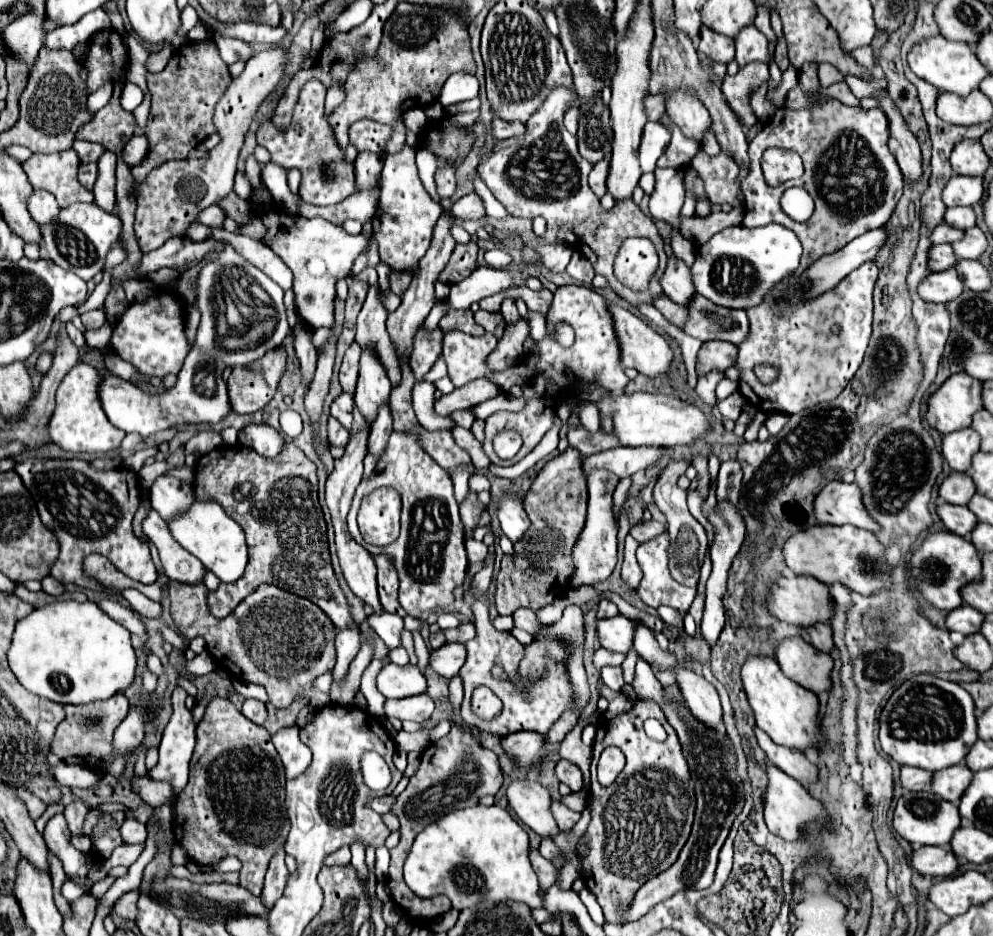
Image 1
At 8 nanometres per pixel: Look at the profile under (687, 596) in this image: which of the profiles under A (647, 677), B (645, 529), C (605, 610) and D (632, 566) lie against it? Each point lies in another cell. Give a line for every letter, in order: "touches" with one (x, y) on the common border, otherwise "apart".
A: apart
B: touches (652, 537)
C: apart
D: touches (639, 565)

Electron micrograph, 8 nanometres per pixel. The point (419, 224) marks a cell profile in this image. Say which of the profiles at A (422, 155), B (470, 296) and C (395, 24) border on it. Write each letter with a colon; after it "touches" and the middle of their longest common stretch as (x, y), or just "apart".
A: touches (421, 180)
B: apart
C: touches (397, 152)

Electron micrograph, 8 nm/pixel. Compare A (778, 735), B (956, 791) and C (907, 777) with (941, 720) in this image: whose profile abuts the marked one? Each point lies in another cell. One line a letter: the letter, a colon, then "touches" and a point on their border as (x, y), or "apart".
A: apart
B: touches (949, 766)
C: touches (918, 767)

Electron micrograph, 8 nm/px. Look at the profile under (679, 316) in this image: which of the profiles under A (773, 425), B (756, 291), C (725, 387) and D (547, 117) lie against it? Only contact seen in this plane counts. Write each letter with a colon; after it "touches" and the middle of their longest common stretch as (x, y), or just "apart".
A: apart
B: apart
C: apart
D: touches (656, 296)

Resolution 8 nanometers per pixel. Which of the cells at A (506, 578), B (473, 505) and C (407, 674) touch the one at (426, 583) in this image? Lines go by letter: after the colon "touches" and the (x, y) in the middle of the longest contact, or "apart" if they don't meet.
A: apart
B: touches (461, 520)
C: apart

